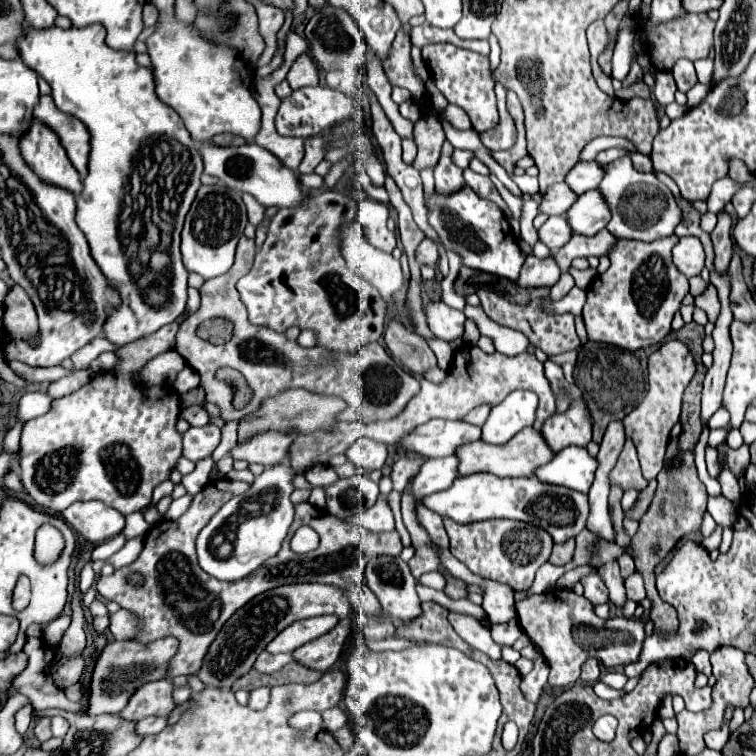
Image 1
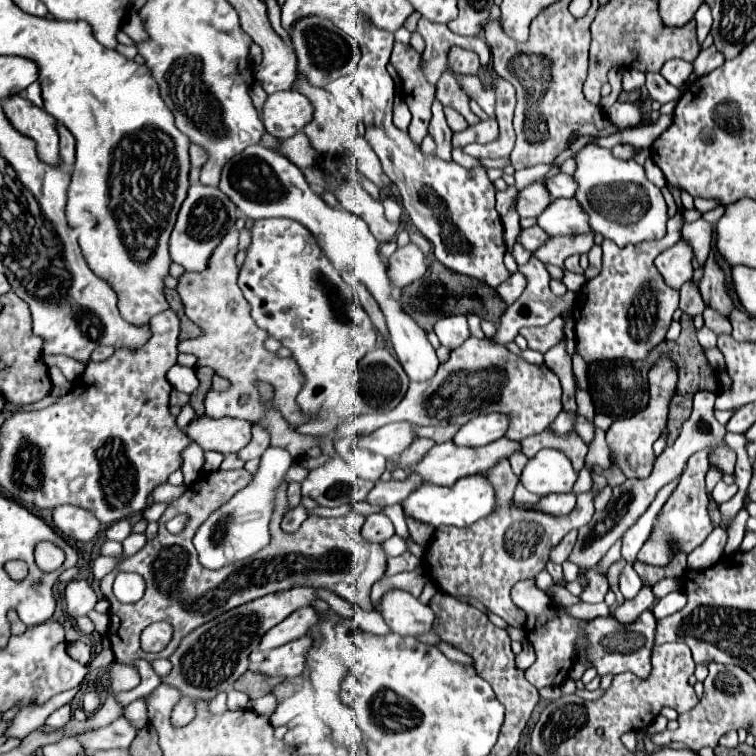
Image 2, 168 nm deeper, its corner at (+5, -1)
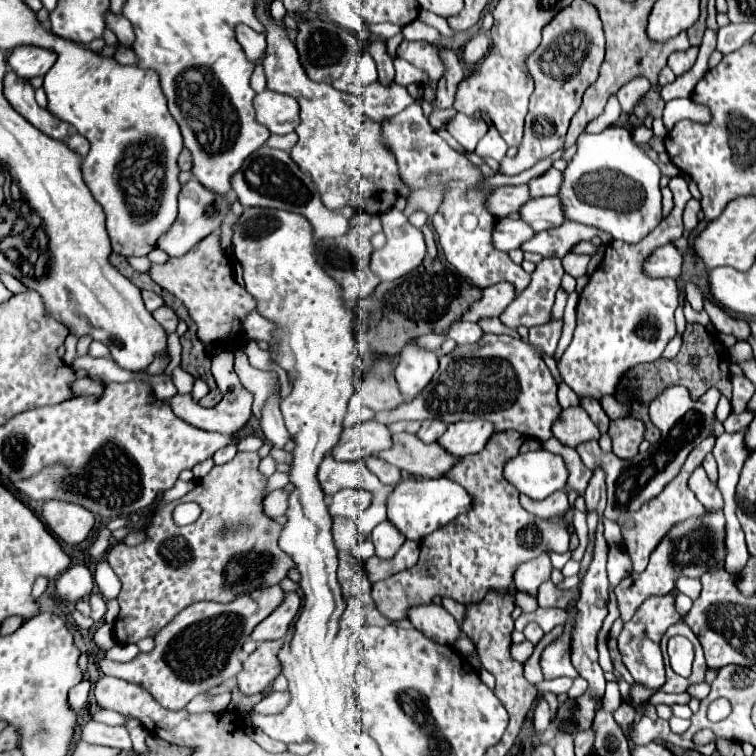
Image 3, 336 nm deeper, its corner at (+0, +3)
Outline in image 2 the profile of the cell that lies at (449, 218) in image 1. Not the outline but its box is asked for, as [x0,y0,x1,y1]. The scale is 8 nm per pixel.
[355,21,511,287]

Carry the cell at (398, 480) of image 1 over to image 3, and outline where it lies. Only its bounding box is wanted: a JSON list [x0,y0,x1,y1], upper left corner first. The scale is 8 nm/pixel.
[416,421,446,443]

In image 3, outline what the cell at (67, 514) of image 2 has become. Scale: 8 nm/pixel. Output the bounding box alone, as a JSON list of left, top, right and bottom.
[42,501,94,543]

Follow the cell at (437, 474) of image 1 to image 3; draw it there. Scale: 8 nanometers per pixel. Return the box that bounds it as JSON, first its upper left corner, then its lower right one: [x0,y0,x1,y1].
[328,489,372,519]

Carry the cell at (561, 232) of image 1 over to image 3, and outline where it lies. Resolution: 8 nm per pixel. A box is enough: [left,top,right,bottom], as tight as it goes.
[494,217,536,251]

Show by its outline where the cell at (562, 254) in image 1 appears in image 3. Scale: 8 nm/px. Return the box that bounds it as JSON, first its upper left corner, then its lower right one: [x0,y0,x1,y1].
[522,221,612,259]

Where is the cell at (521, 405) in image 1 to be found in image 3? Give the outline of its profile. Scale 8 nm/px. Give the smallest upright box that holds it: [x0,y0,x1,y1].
[438,419,494,457]

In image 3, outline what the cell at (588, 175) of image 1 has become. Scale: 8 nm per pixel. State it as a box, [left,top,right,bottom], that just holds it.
[530,169,562,197]

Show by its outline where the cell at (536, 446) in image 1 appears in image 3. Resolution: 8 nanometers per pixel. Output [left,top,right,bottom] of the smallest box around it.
[378,433,460,479]

